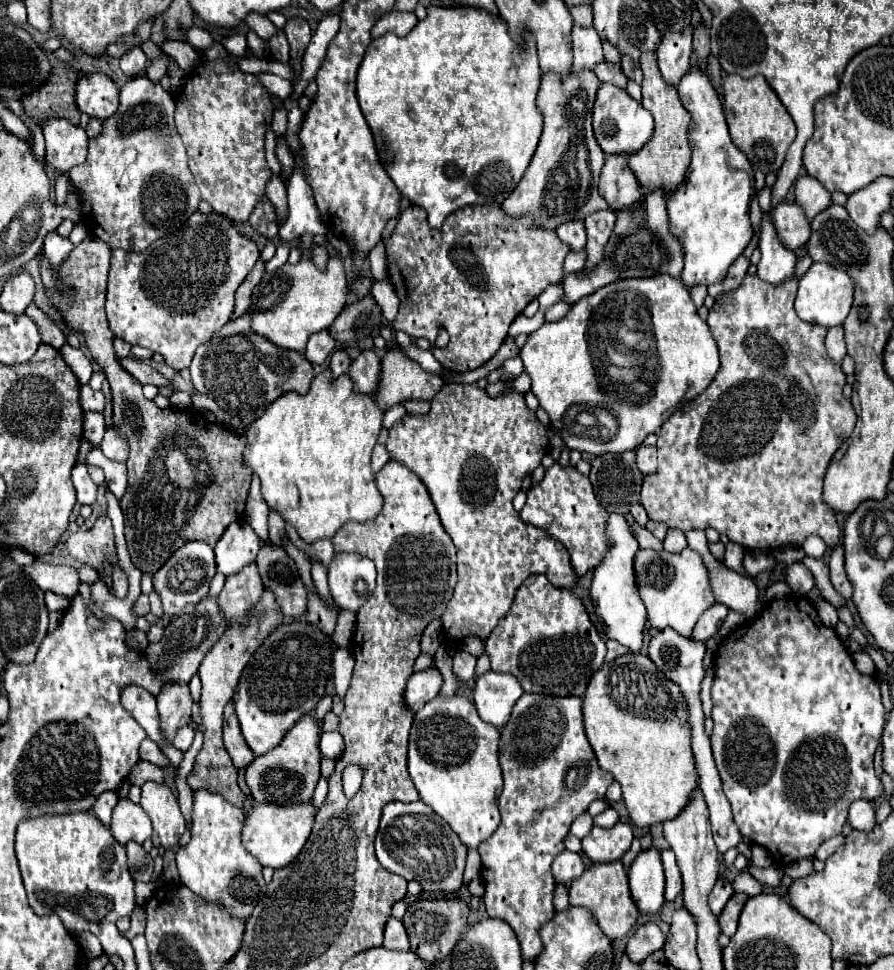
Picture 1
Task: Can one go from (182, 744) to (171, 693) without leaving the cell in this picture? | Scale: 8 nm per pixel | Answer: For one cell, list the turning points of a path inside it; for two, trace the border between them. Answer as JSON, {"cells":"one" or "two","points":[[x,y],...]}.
{"cells":"two","points":[[171,742],[174,739],[174,734],[177,734],[178,728],[190,725]]}

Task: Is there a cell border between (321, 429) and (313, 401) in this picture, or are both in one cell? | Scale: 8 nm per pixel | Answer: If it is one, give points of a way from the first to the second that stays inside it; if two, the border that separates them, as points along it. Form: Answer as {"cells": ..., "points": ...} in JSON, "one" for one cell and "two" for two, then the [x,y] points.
{"cells":"one","points":[[313,416]]}

